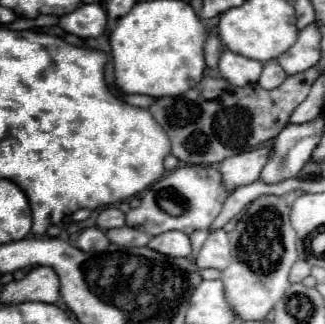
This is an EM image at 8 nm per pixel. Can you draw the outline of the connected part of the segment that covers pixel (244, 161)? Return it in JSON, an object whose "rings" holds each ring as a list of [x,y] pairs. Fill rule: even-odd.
{"rings":[[[257,148],[257,150],[249,150],[249,152],[241,152],[237,156],[231,156],[229,160],[223,160],[219,164],[223,188],[227,192],[233,192],[239,186],[255,182],[259,178],[261,168],[269,160],[269,154],[271,154],[269,148]]]}

